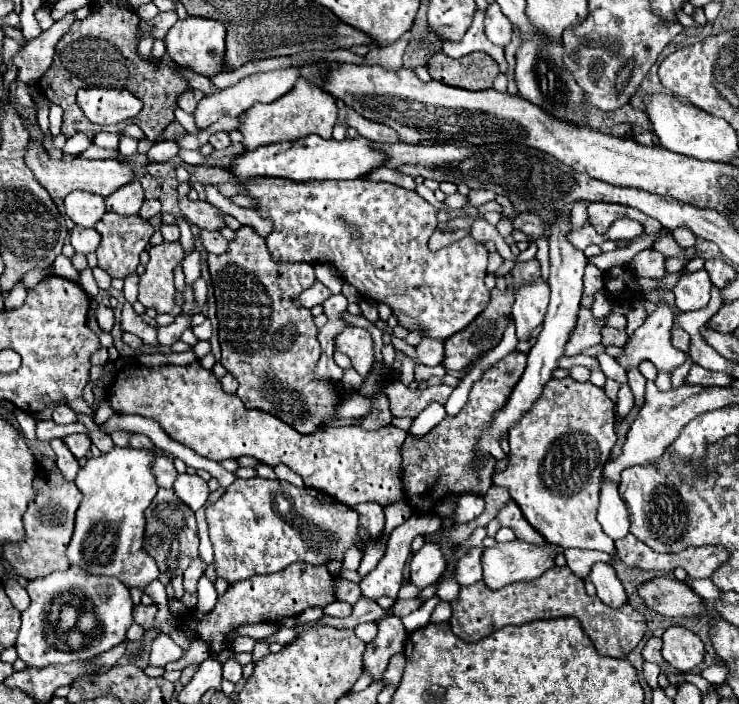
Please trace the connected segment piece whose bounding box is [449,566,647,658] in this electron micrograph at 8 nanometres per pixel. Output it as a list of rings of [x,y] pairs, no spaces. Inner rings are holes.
[[[567,566],[549,568],[541,578],[533,582],[513,582],[499,590],[489,590],[485,582],[463,586],[459,600],[451,604],[453,616],[449,620],[451,630],[465,642],[477,642],[495,630],[509,624],[525,624],[533,620],[547,620],[557,616],[575,616],[581,620],[585,634],[595,644],[597,652],[611,658],[625,658],[645,636],[647,620],[629,602],[611,610],[597,596],[587,596],[585,580],[573,574]]]

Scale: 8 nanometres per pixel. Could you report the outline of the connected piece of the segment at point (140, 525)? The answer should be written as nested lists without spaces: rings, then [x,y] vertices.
[[[113,448],[107,454],[101,454],[99,458],[89,458],[87,464],[79,470],[75,484],[83,492],[83,500],[77,510],[75,518],[75,532],[71,538],[71,544],[67,548],[67,558],[71,566],[81,566],[89,574],[105,574],[119,578],[127,588],[139,588],[145,590],[153,580],[159,578],[157,562],[145,552],[143,548],[143,536],[145,536],[145,510],[157,496],[157,482],[151,472],[151,462],[155,454],[149,450],[137,450],[137,448]]]

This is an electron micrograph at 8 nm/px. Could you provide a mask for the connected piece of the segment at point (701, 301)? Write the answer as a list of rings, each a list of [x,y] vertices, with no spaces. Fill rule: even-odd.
[[[699,270],[695,274],[685,274],[680,277],[673,288],[675,306],[681,312],[701,310],[711,300],[711,288],[713,288],[713,282],[711,282],[707,270]]]

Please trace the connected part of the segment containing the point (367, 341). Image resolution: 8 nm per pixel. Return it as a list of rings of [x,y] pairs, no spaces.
[[[347,326],[337,336],[337,348],[351,358],[353,368],[361,376],[369,374],[369,370],[371,370],[371,366],[375,362],[371,332],[367,332],[365,328],[351,328],[351,326]]]

